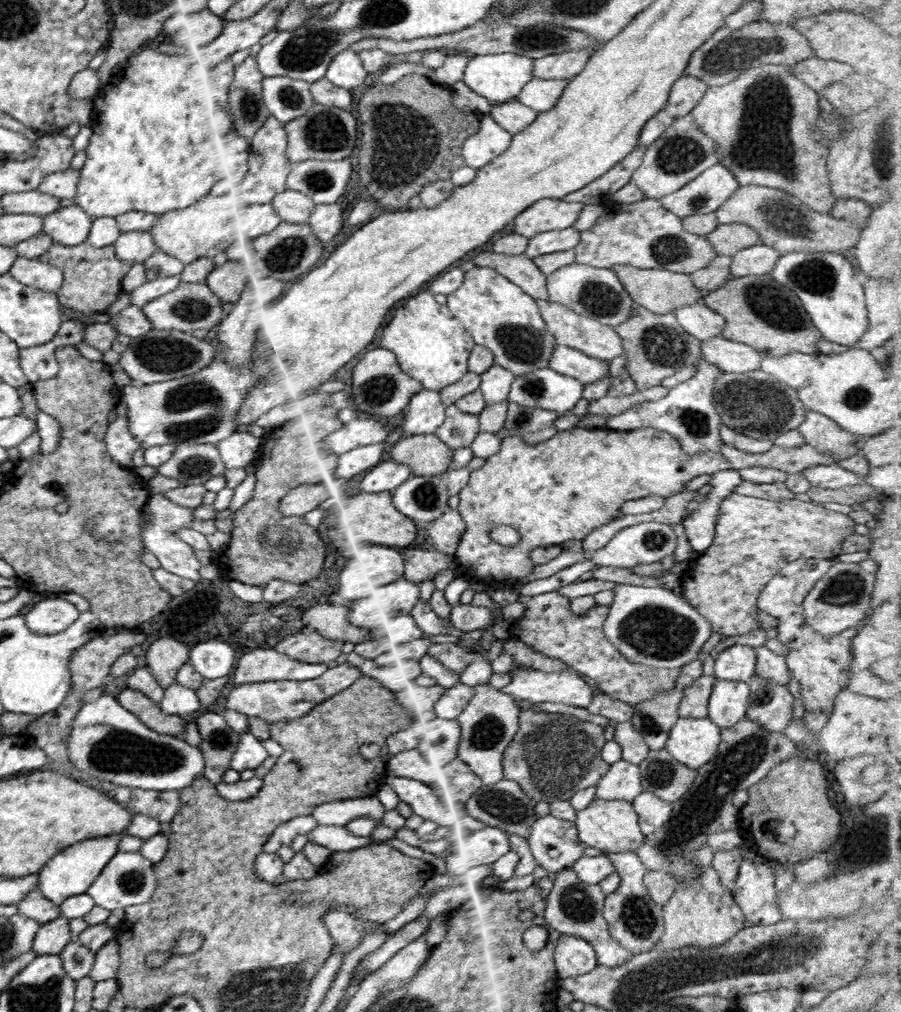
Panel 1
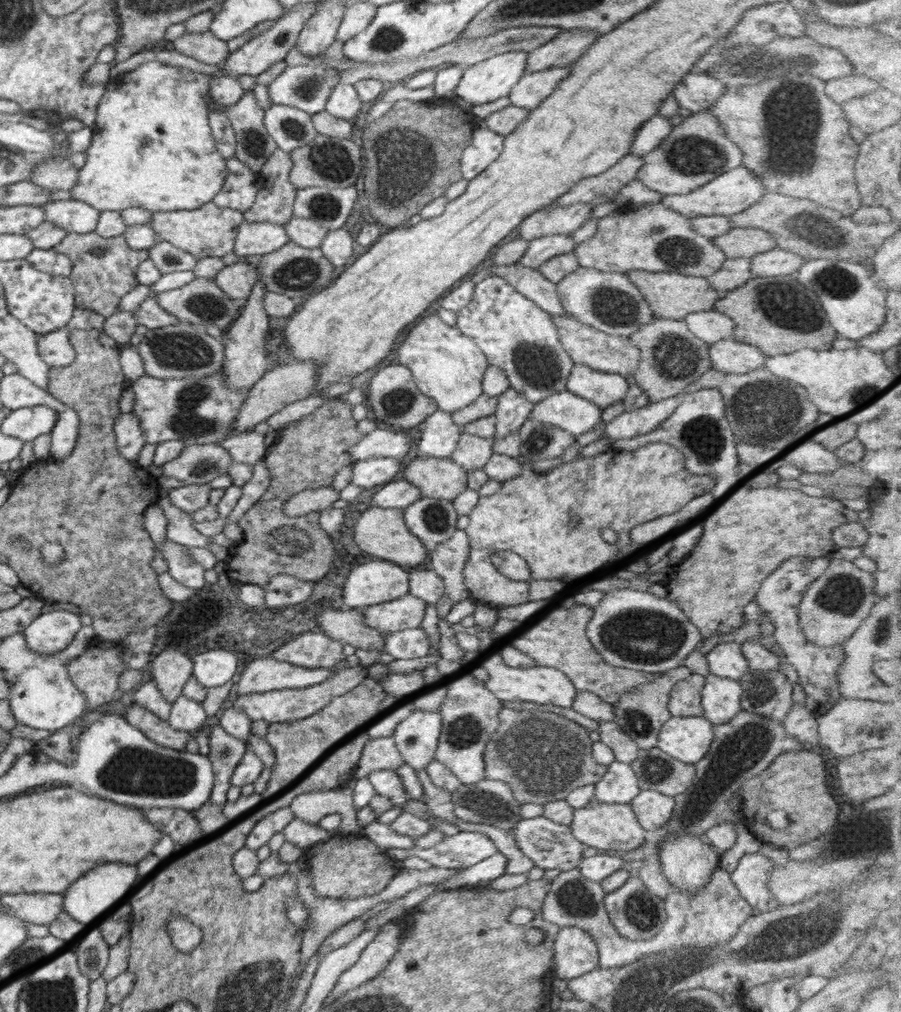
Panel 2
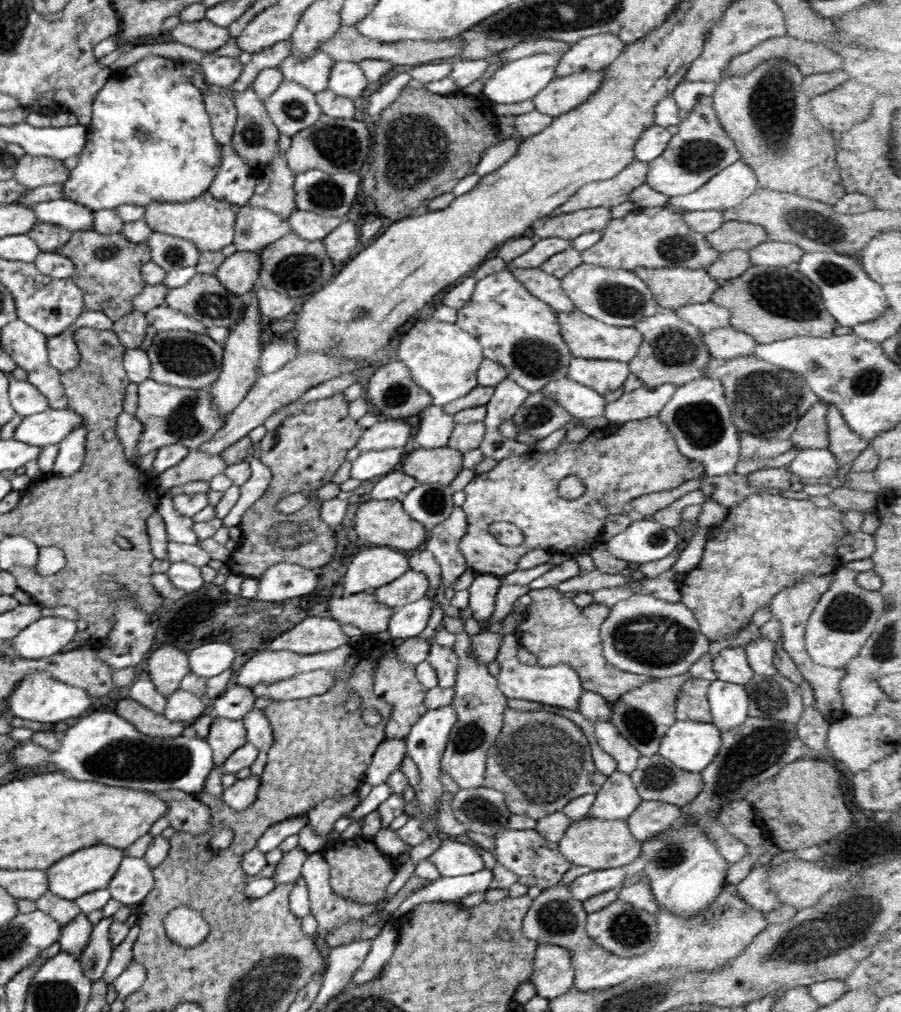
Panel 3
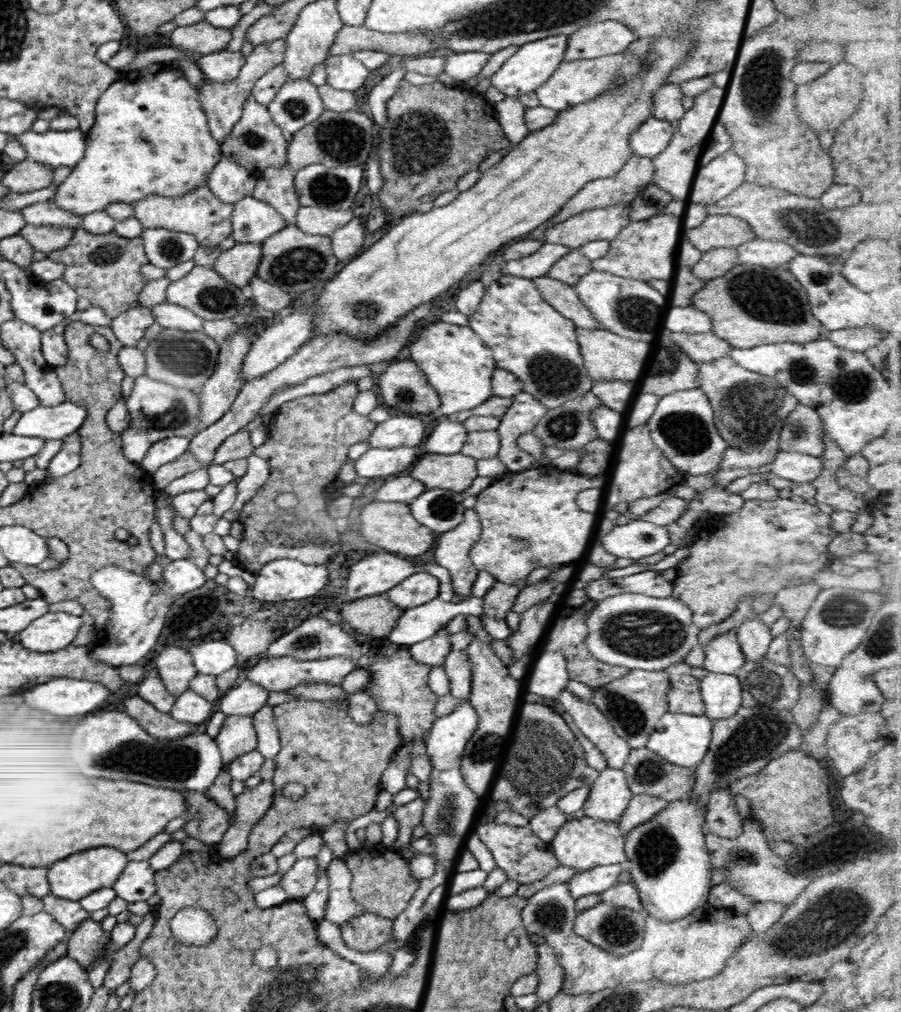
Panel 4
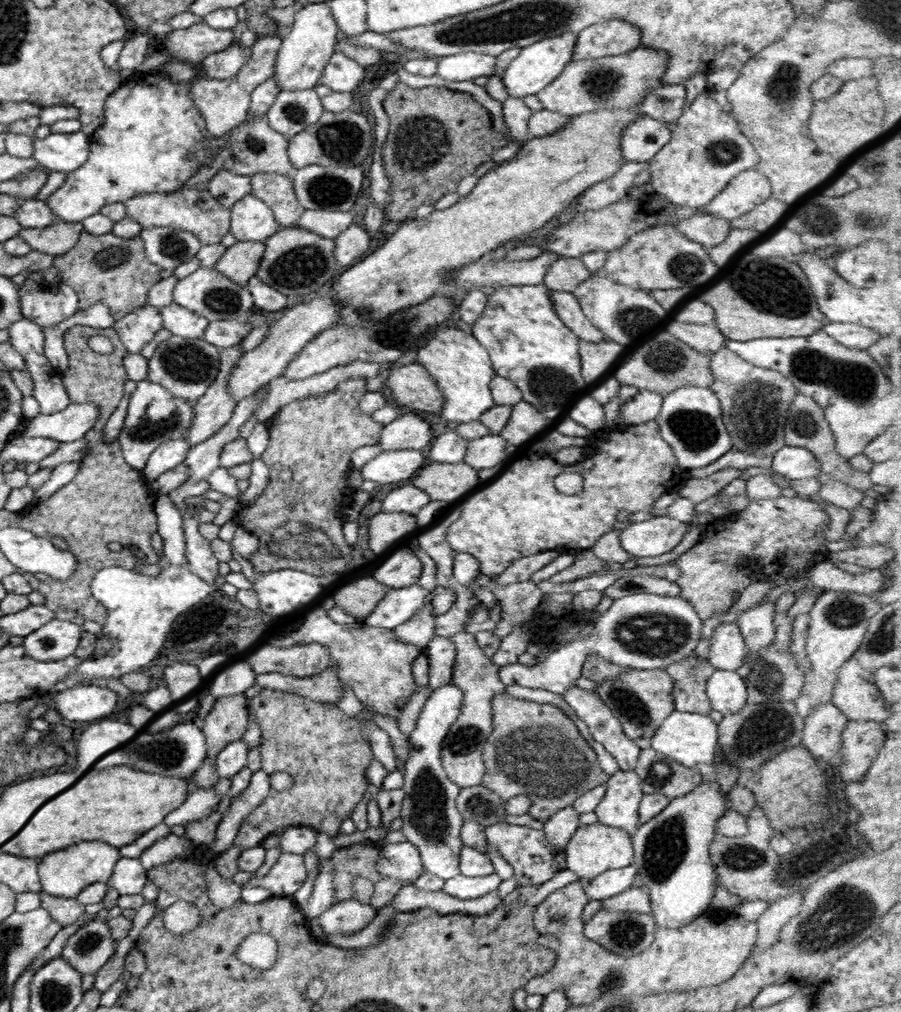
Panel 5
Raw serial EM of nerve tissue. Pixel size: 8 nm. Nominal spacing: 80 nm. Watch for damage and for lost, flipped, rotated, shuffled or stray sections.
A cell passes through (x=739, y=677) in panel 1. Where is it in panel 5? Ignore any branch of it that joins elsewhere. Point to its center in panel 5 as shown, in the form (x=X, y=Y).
(x=727, y=650)

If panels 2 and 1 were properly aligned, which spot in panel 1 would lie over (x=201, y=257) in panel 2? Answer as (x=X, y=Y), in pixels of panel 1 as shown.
(x=193, y=255)

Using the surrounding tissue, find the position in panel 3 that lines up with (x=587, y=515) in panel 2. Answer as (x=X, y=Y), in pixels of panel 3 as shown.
(x=581, y=485)

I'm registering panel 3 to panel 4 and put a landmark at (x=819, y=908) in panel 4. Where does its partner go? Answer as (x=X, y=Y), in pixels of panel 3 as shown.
(x=840, y=907)

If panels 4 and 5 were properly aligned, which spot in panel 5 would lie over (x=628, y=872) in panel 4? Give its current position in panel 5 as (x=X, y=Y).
(x=637, y=873)

